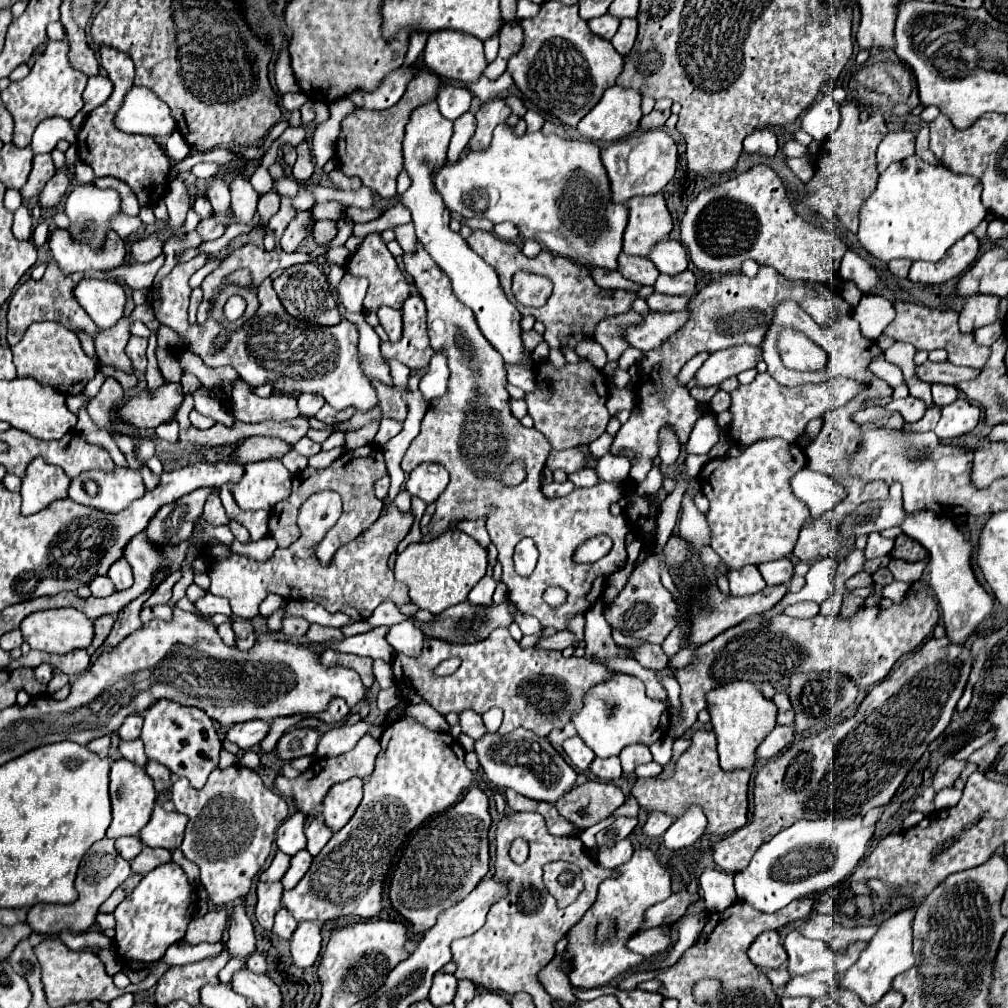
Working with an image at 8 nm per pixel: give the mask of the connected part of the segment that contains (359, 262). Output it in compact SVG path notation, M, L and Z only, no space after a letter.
M369 233L365 237L365 241L359 245L359 249L353 253L351 261L347 263L347 271L351 275L359 275L359 277L367 277L369 281L369 289L367 289L367 297L363 307L369 311L377 311L381 305L389 305L393 309L401 309L403 301L411 295L411 289L403 277L403 273L399 271L393 255L389 253L387 245L383 243L379 233Z

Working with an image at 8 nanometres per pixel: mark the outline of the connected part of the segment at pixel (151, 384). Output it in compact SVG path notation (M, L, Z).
M152 331L151 337L148 340L147 348L148 366L147 371L145 372L145 378L149 390L157 389L157 387L160 387L165 382L165 379L161 375L161 371L158 367L157 357L155 355L156 348L157 335Z

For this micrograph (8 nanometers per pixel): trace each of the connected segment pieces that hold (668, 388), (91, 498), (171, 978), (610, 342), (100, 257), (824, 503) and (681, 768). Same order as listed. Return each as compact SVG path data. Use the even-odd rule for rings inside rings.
M761 265L759 273L753 279L747 279L741 273L729 273L719 281L703 285L687 305L687 323L675 335L665 339L657 349L647 351L639 363L645 385L635 385L637 413L631 413L629 421L621 425L609 449L611 455L623 455L623 451L627 449L635 453L629 471L629 477L633 481L641 483L651 471L653 459L659 453L659 431L663 427L673 429L679 443L685 445L695 427L695 421L703 415L699 409L699 401L689 395L687 385L681 385L677 381L677 373L681 371L681 367L701 351L719 351L743 343L759 345L763 341L763 331L767 331L767 323L771 323L771 307L775 307L779 299L797 301L821 325L827 325L827 319L833 311L851 313L851 305L847 305L841 295L827 285L785 279L777 269L769 265Z
M115 467L115 471L85 471L75 477L69 485L69 497L75 503L95 507L105 513L119 513L123 507L145 495L145 483L139 471L129 467ZM93 479L97 483L97 493L89 495L85 491L85 481Z
M227 949L212 959L202 960L201 963L189 963L181 967L169 967L167 973L159 979L155 999L159 1005L167 1005L171 1001L183 999L191 1005L199 1003L199 991L207 984L219 984L217 974L230 959Z
M627 311L627 313L619 313L615 317L607 317L601 319L595 327L595 341L605 349L607 353L607 367L603 369L603 373L607 375L607 379L613 379L613 369L617 367L617 359L619 355L629 347L627 341L623 339L623 331L629 323L639 323L641 315L635 311Z
M53 229L49 235L49 253L63 273L113 269L119 267L127 255L125 243L115 231L107 233L99 249L91 249L91 245L77 241L67 229Z
M809 467L799 471L791 479L791 489L793 489L795 497L801 499L811 511L811 515L805 519L803 527L809 525L813 519L821 517L823 513L831 511L835 505L839 505L847 497L845 487L841 483L833 481L825 473L811 471Z
M699 729L691 739L691 747L675 761L673 775L669 779L659 777L637 779L631 789L633 797L647 811L663 811L671 817L683 815L683 809L687 809L689 805L701 805L709 819L707 831L715 835L727 835L743 827L747 823L747 787L751 771L747 769L723 771L719 767L715 747L717 747L715 733Z

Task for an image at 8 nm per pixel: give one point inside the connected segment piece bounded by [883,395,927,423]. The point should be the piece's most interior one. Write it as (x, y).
(912, 409)

